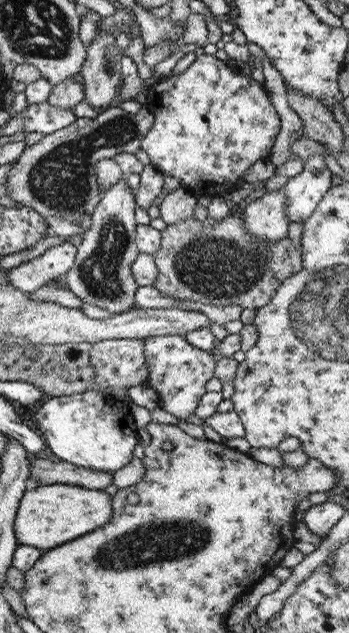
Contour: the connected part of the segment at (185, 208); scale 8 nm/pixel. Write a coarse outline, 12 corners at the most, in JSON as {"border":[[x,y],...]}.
{"border":[[181,186],[159,205],[167,224],[192,217],[197,195]]}

